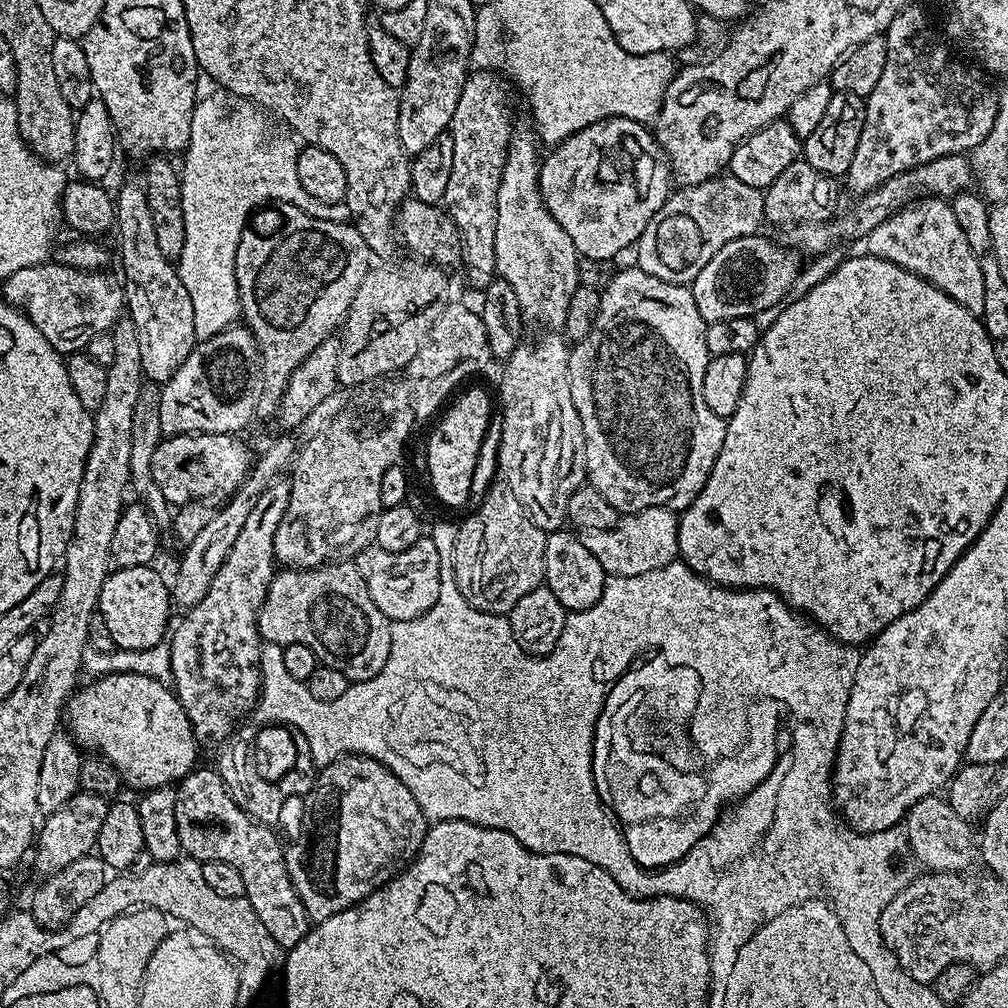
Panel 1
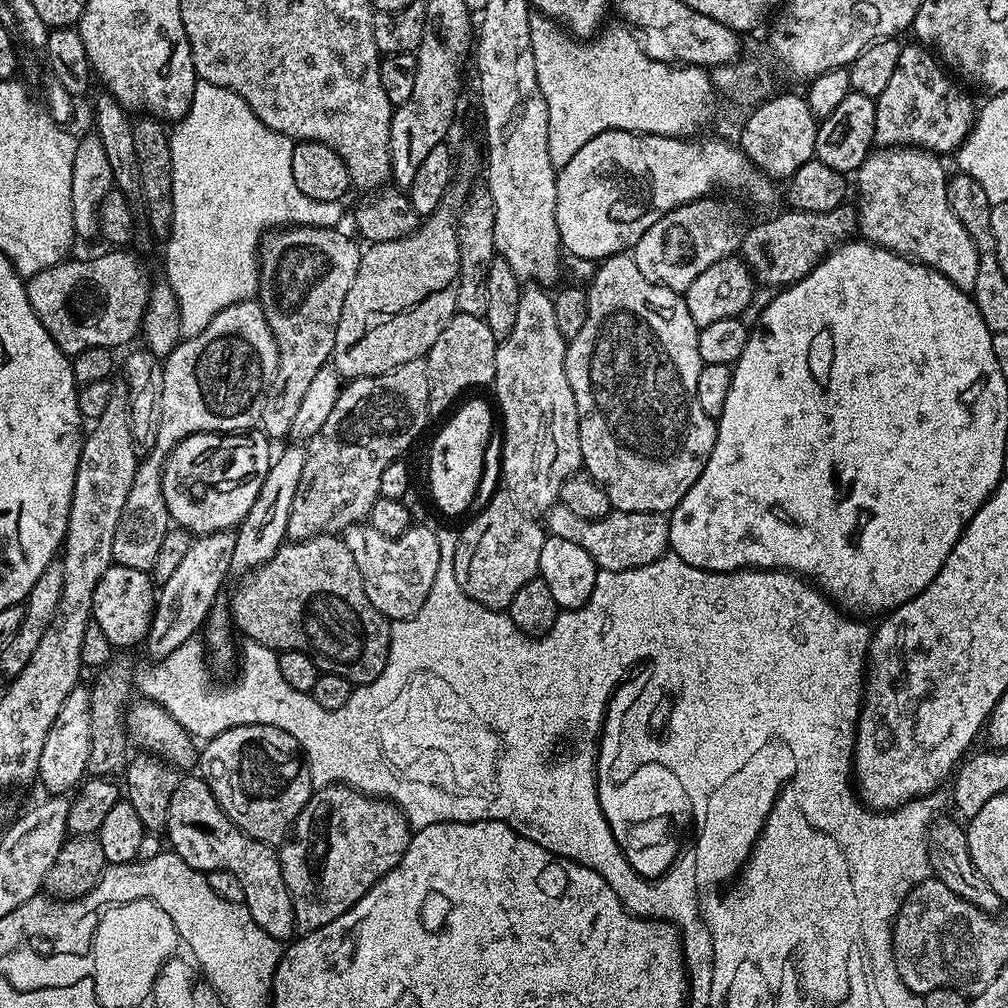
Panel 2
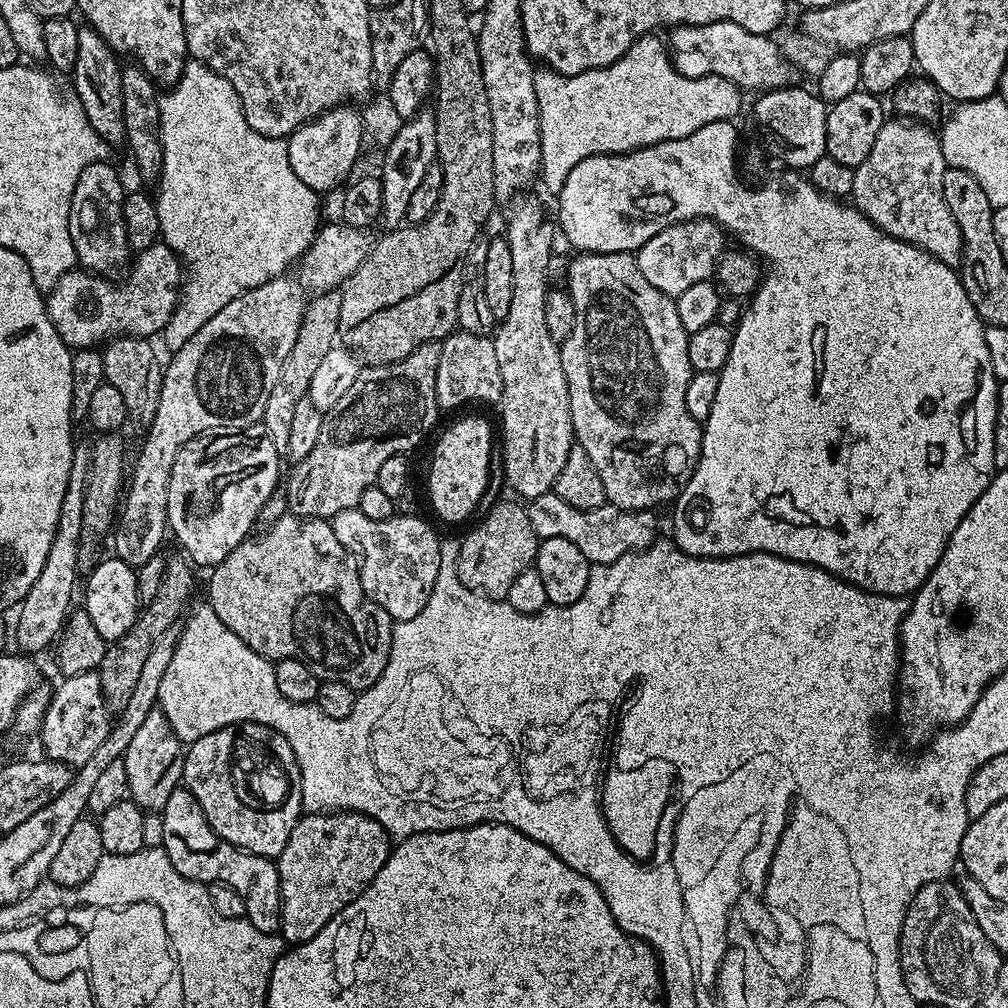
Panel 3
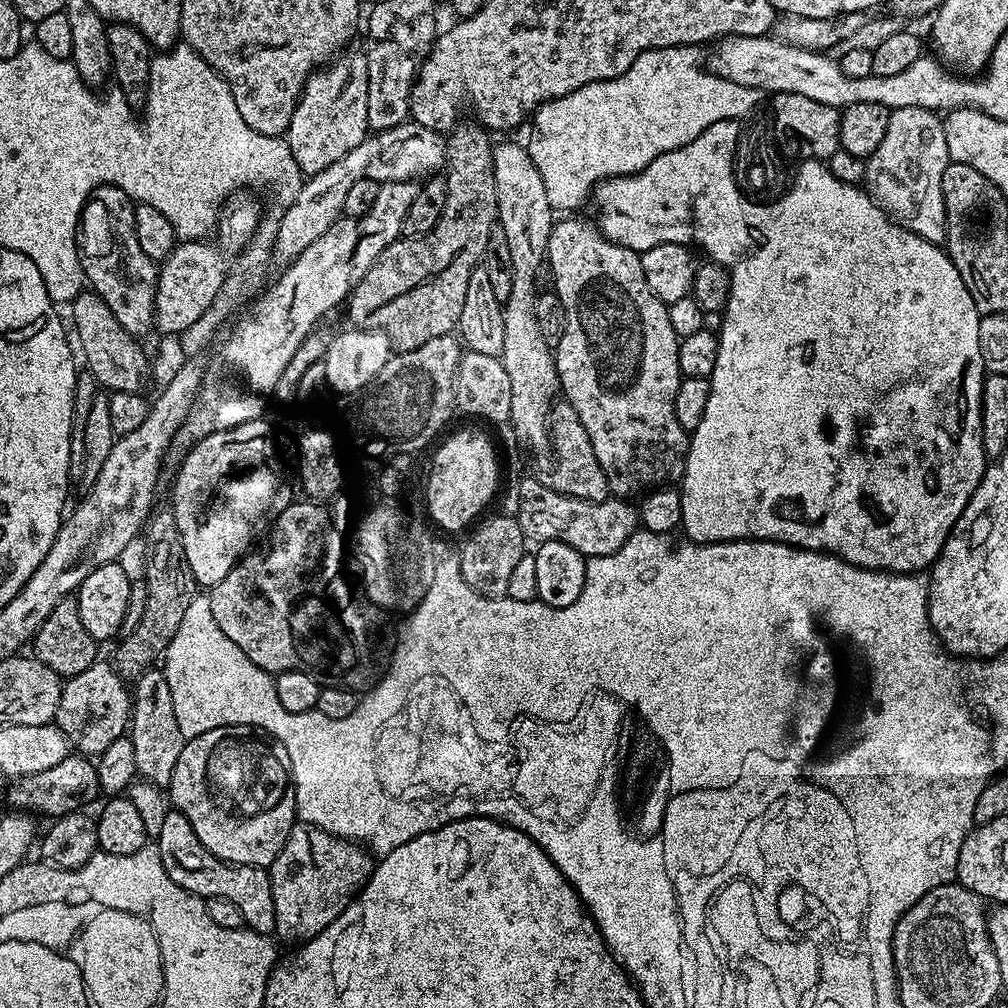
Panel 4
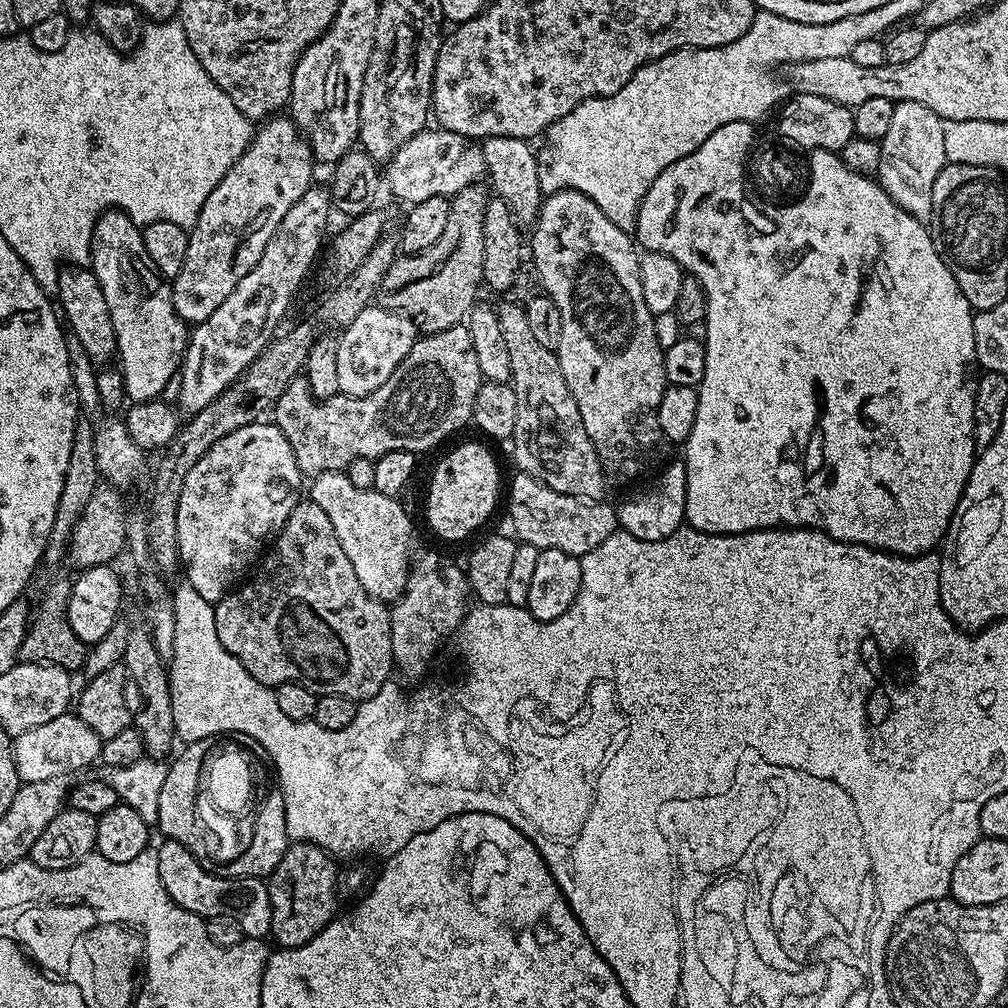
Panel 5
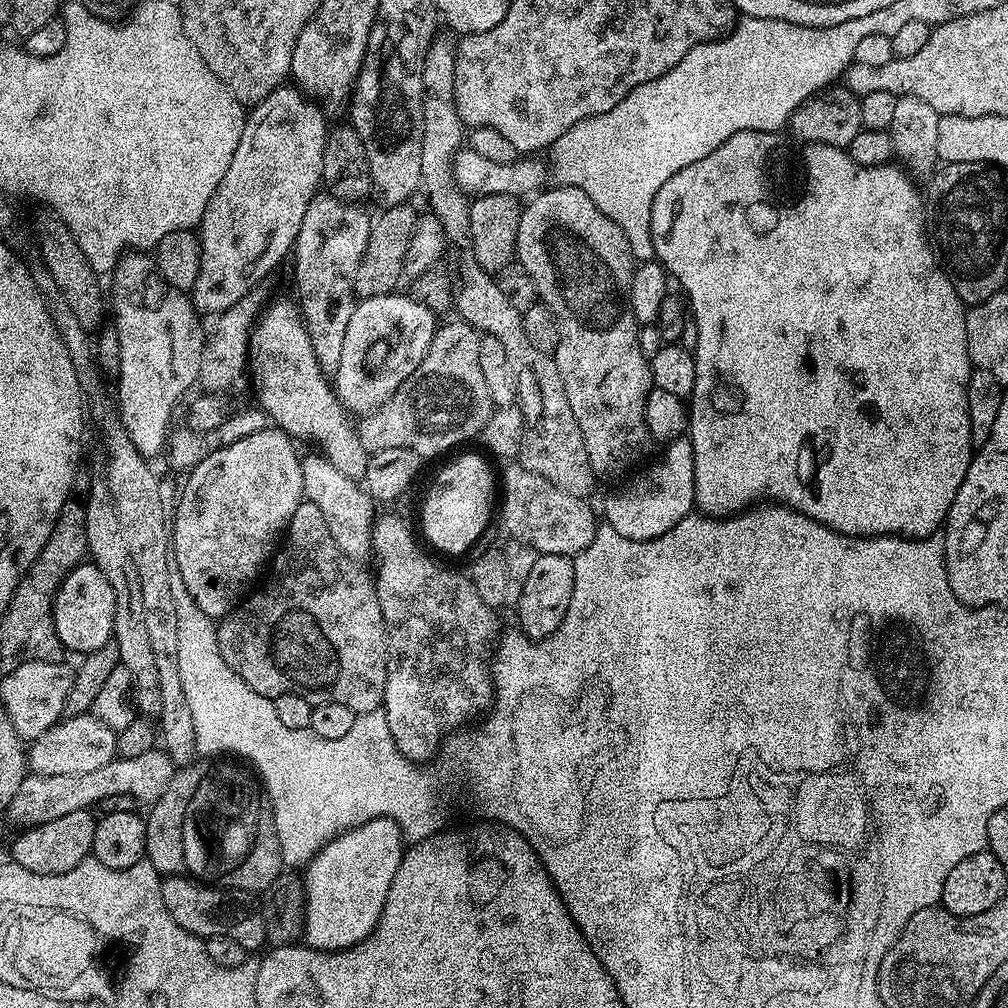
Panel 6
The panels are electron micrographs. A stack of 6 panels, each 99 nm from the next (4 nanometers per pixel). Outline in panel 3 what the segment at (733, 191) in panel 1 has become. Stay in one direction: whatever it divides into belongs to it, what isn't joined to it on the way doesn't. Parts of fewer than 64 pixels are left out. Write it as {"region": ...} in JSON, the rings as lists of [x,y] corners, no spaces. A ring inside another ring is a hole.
{"region":[[[683,220],[681,224],[666,226],[650,242],[646,242],[635,253],[638,270],[646,277],[646,282],[662,294],[677,298],[684,290],[708,280],[716,271],[716,264],[726,250],[726,233],[712,220]]]}

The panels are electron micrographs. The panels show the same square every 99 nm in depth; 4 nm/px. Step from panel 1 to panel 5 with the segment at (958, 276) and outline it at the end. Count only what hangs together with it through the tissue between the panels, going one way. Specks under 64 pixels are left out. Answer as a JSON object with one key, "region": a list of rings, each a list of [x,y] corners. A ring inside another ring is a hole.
{"region":[[[902,102],[896,104],[890,130],[886,130],[884,139],[880,141],[884,162],[880,166],[878,183],[884,187],[886,194],[890,194],[893,202],[902,206],[902,210],[923,221],[931,217],[934,178],[938,178],[947,161],[943,124],[934,110],[918,106],[918,102]]]}

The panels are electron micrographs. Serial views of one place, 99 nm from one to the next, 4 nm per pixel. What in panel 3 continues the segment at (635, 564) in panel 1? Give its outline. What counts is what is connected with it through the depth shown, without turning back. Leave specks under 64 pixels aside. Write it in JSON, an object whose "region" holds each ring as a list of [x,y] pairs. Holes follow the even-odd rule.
{"region":[[[554,491],[542,494],[538,498],[527,501],[530,526],[534,526],[540,540],[546,538],[566,538],[566,542],[574,542],[582,554],[586,554],[589,565],[613,564],[631,552],[642,552],[651,548],[658,539],[656,533],[656,515],[652,510],[631,512],[606,503],[594,510],[578,510],[568,503],[562,502]]]}

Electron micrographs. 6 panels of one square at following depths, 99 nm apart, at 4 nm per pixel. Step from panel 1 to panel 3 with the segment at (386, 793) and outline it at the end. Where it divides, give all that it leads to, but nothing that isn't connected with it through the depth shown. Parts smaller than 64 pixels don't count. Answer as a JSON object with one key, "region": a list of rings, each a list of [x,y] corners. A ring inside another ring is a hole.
{"region":[[[361,812],[301,815],[276,860],[280,879],[280,930],[289,945],[304,944],[374,882],[388,860],[390,837],[377,820]]]}

